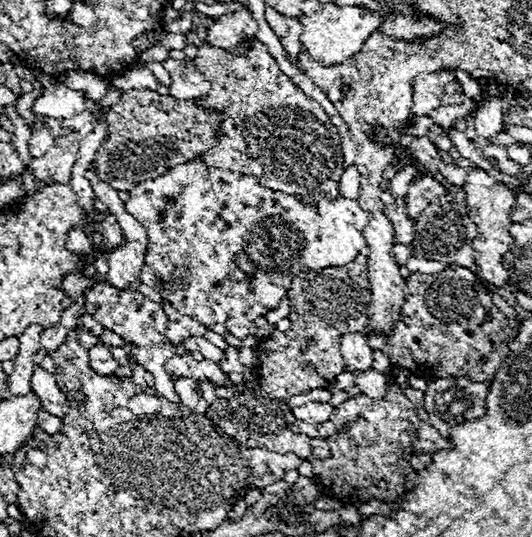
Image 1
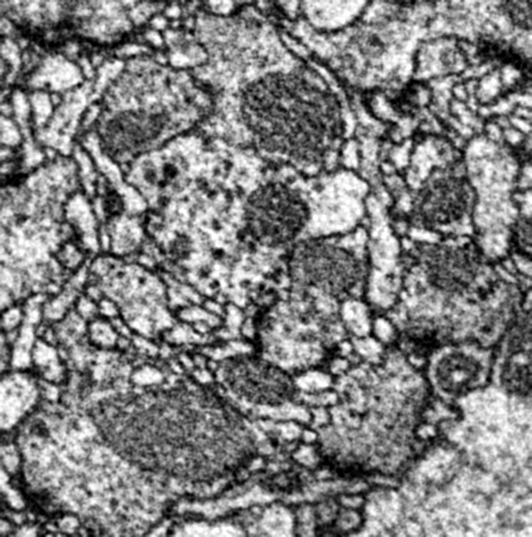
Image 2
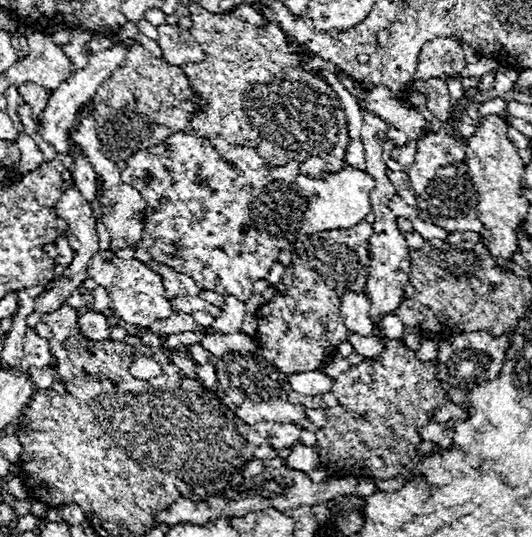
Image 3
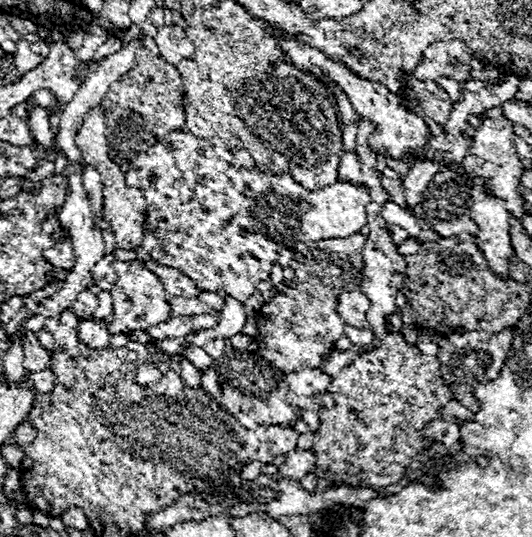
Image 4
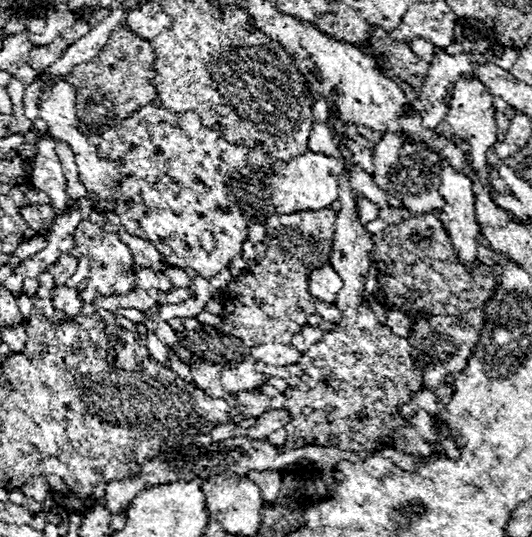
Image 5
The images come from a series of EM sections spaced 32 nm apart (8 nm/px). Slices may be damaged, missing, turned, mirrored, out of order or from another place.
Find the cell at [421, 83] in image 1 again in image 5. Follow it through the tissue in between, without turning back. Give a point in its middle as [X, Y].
[436, 23]

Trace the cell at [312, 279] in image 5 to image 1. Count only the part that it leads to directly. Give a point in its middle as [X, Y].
[354, 348]

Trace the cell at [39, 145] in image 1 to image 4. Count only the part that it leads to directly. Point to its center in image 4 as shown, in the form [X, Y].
[45, 99]

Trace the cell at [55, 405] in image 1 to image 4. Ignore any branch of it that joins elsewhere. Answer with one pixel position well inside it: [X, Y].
[37, 358]

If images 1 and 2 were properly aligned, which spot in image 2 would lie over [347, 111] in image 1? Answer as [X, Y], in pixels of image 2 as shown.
[347, 80]

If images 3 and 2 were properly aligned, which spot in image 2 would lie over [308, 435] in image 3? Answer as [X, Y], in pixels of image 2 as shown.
[310, 432]

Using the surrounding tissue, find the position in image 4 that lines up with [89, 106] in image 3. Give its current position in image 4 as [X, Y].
[99, 111]

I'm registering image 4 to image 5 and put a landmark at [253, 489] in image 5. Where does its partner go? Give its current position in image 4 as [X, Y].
[283, 533]

